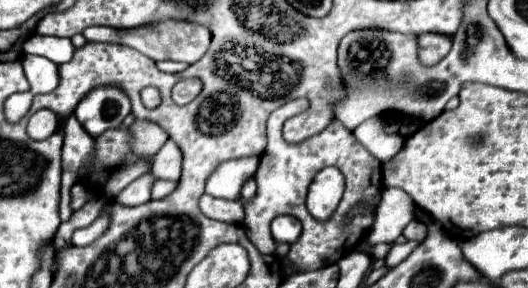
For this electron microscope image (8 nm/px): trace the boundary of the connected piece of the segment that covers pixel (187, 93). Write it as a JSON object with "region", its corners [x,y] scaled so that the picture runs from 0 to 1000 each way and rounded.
{"region":[[[348,274],[348,281],[337,281],[326,309],[326,344],[333,365],[352,365],[360,358],[375,323],[383,316],[383,295],[375,274]]]}

